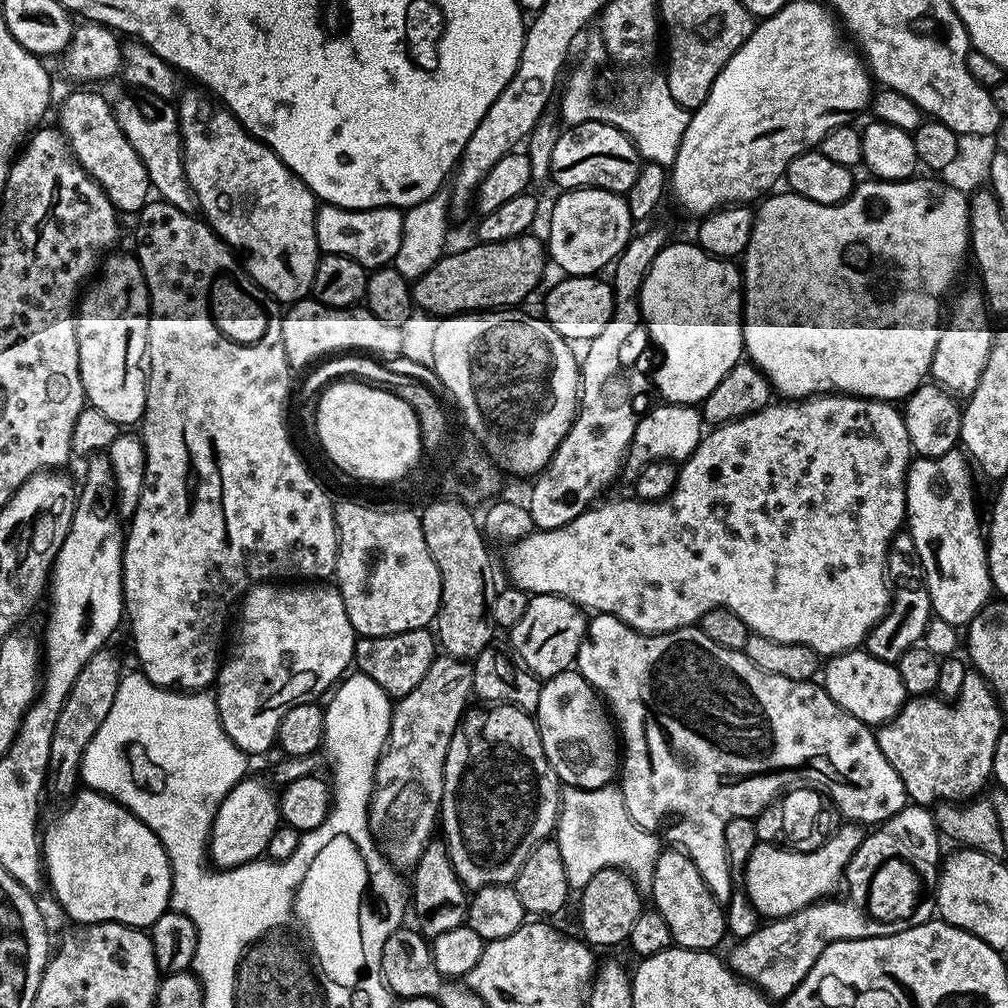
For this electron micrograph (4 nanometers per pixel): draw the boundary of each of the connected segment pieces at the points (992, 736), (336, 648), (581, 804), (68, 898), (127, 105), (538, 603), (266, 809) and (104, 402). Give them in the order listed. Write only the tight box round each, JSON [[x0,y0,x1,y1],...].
[[875,670,1005,806],[214,582,358,757],[554,782,662,890],[42,790,172,929],[115,96,194,212],[507,595,588,681],[207,779,281,869],[78,255,148,426]]

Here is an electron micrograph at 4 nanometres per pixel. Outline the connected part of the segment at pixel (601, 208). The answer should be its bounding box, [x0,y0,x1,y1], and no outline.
[546,188,634,276]

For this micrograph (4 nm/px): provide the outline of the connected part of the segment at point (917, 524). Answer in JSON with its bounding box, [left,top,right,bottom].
[904,450,994,626]

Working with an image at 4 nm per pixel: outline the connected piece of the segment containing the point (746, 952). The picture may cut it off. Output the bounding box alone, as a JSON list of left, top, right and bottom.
[726,898,897,1001]

